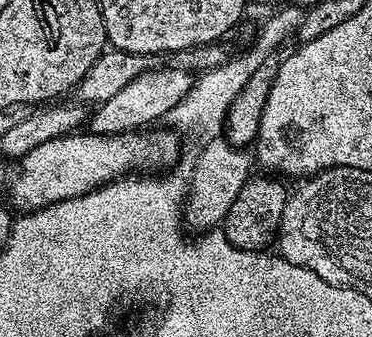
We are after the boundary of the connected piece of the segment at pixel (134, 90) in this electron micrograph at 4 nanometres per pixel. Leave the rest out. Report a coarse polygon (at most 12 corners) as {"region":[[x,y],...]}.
{"region":[[152,67],[94,106],[101,135],[166,118],[193,84],[183,69]]}

